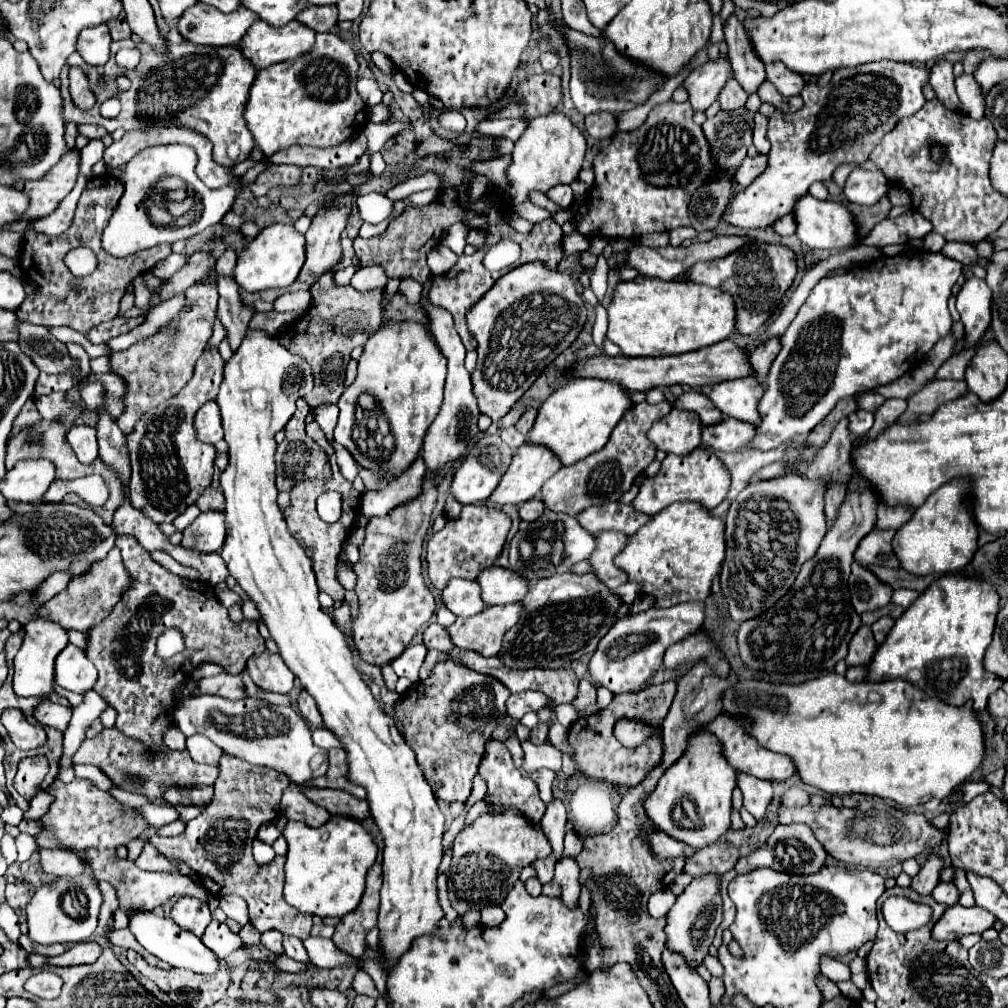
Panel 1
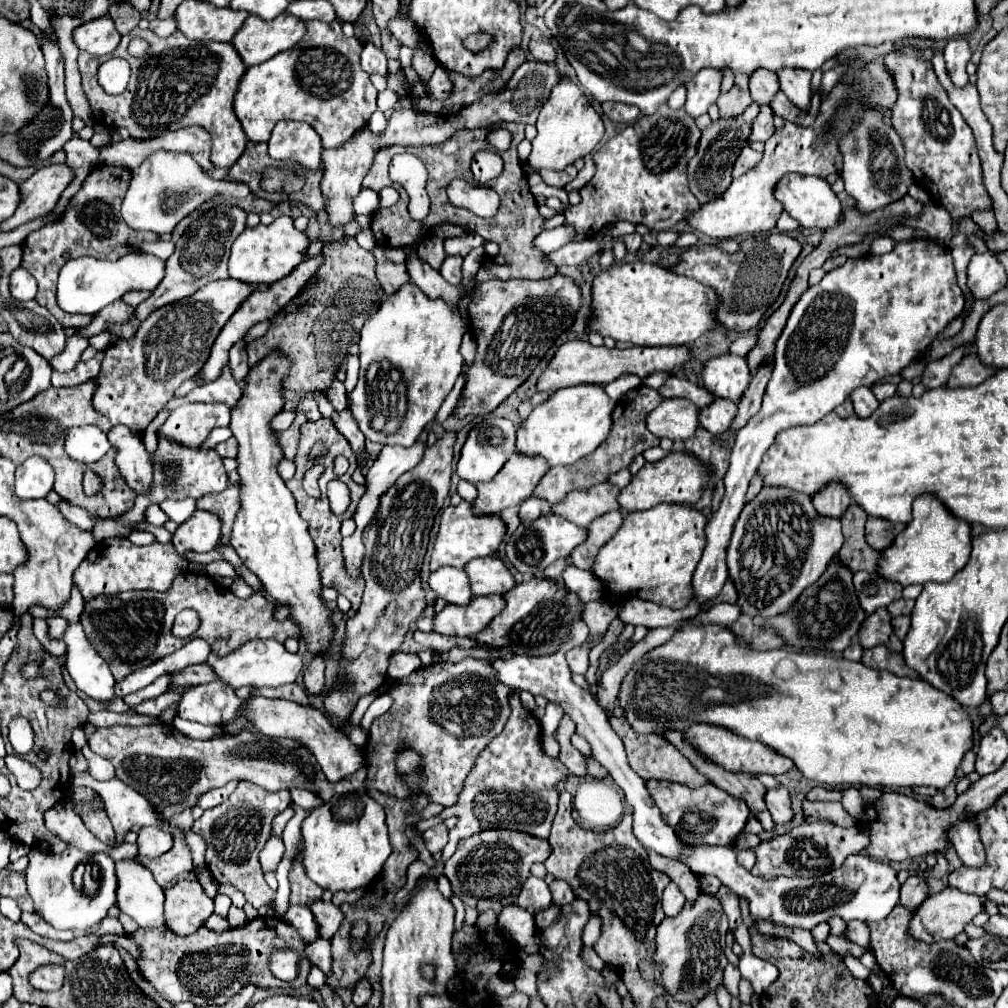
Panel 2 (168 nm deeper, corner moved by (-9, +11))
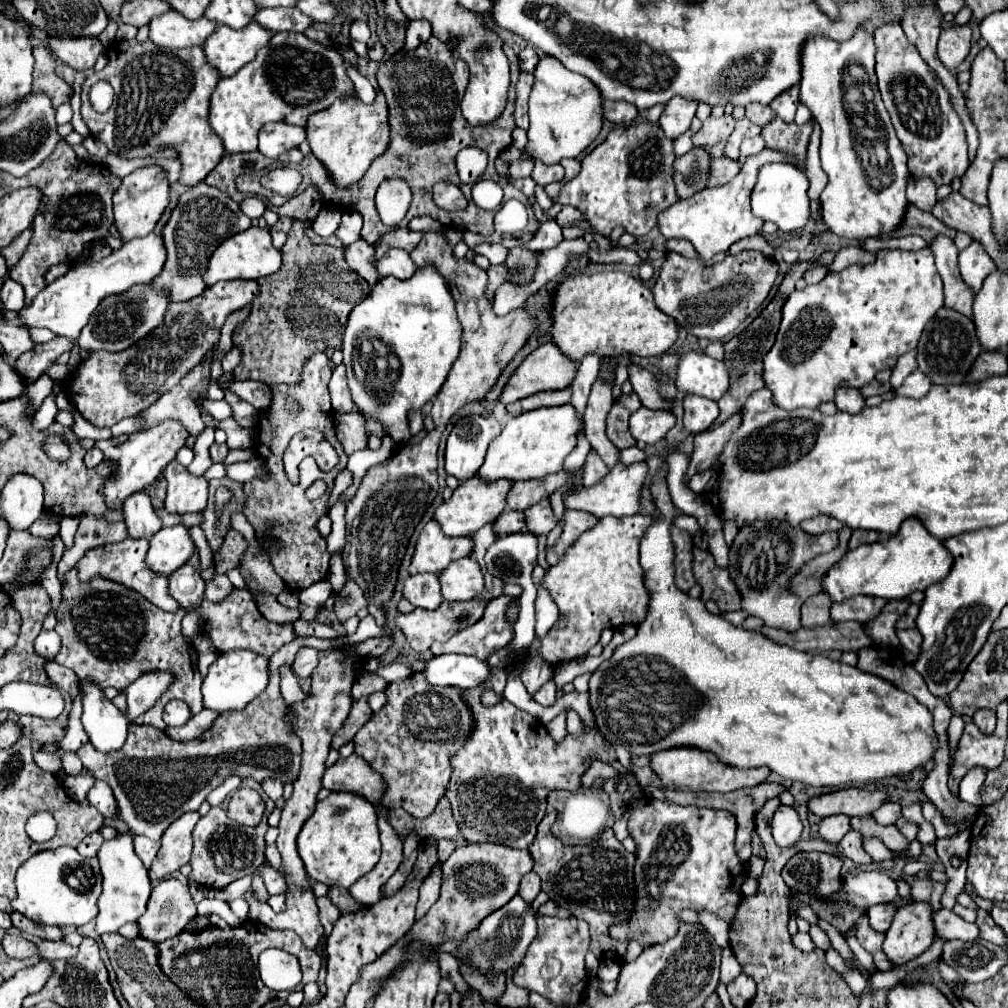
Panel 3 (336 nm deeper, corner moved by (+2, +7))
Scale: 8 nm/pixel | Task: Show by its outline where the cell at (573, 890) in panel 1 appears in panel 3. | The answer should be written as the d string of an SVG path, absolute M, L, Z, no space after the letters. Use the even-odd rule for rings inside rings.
M537 917L539 933L531 943L523 965L516 969L512 978L520 987L539 993L557 1005L577 1003L581 999L579 993L587 987L585 969L585 953L589 951L589 925L581 919L559 919L559 917Z

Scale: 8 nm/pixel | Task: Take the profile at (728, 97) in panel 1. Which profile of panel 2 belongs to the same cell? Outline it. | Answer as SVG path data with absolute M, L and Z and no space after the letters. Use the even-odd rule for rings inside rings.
M734 85L728 93L722 93L716 103L720 107L720 117L734 117L744 113L744 109L752 103L752 97L748 91Z

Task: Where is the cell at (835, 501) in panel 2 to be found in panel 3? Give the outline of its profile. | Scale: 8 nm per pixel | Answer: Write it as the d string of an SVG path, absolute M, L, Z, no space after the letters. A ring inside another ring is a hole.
M819 515L819 517L813 517L813 519L809 519L809 521L805 521L805 523L801 523L801 529L805 531L805 533L809 533L809 535L821 535L821 533L825 533L825 531L839 531L843 525L835 519L831 519L831 517L827 517L827 515Z

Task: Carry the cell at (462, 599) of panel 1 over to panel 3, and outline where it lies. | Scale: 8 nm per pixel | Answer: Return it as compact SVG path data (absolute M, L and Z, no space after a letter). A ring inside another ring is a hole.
M417 573L405 579L403 597L421 609L435 609L443 601L439 577L435 573Z

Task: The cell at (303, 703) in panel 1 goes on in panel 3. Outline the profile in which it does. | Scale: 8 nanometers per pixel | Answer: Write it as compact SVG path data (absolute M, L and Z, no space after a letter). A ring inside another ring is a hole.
M301 647L301 651L297 651L297 659L293 663L293 671L297 677L309 677L313 673L313 669L317 667L317 649L311 647Z

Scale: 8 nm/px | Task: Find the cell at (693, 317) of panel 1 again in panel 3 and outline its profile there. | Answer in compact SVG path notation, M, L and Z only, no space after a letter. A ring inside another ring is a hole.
M623 271L577 275L563 279L553 287L551 339L561 349L561 353L575 363L579 363L589 353L595 353L597 357L613 357L621 353L637 357L663 355L677 341L677 329L679 327L673 323L673 319L655 307L651 289Z

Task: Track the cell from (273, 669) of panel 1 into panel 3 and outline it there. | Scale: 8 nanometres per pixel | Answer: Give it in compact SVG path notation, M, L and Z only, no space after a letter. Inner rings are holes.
M231 651L221 653L219 659L209 667L209 673L203 681L203 707L217 711L219 715L227 711L241 711L267 687L269 681L269 659L263 655L253 655L253 651Z

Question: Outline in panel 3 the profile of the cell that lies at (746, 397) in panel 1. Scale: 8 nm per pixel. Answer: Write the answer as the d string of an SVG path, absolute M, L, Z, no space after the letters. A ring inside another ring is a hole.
M691 351L679 359L675 385L681 393L695 393L719 401L729 389L729 375L723 361Z

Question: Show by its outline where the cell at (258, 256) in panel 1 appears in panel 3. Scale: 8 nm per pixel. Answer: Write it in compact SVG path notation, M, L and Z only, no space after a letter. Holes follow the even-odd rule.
M251 227L243 233L237 233L229 239L225 239L225 243L221 243L207 265L207 271L203 275L203 281L207 287L211 287L217 281L223 279L259 279L265 275L271 275L275 271L279 271L281 267L281 253L271 245L271 233L269 229L259 229L259 227Z

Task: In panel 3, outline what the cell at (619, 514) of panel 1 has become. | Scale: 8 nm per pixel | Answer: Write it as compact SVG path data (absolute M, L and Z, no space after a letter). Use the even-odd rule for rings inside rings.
M543 499L541 503L525 509L525 523L527 523L527 531L533 535L547 535L555 525L557 519L551 511L549 499Z

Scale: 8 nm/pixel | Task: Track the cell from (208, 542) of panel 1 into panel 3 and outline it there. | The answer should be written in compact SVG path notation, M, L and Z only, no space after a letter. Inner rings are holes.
M175 525L171 529L163 527L153 535L149 545L151 547L147 551L145 563L153 573L163 575L169 575L185 565L195 551L195 543L191 541L187 527L183 525Z

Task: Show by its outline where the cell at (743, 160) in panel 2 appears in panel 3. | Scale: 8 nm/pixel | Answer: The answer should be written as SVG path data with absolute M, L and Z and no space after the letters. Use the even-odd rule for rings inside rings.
M719 157L715 161L711 161L711 169L709 169L709 183L707 187L717 187L717 185L725 185L729 183L737 173L739 173L739 163L727 157Z

